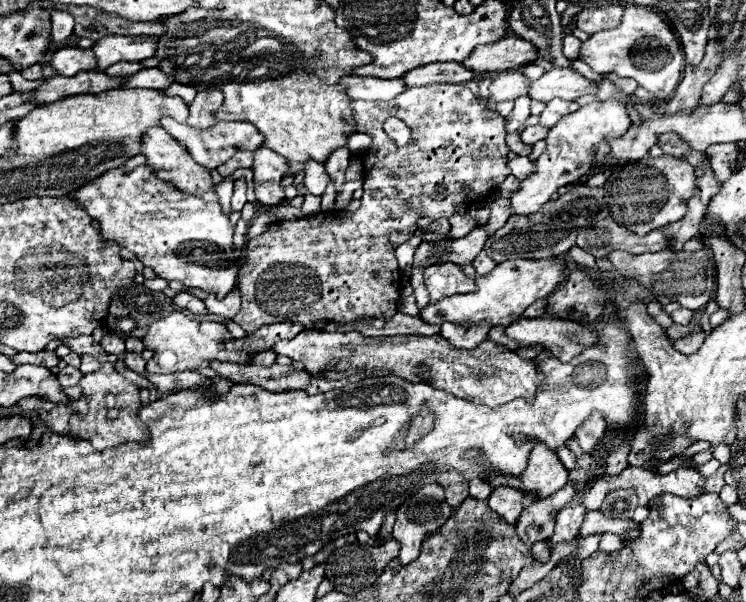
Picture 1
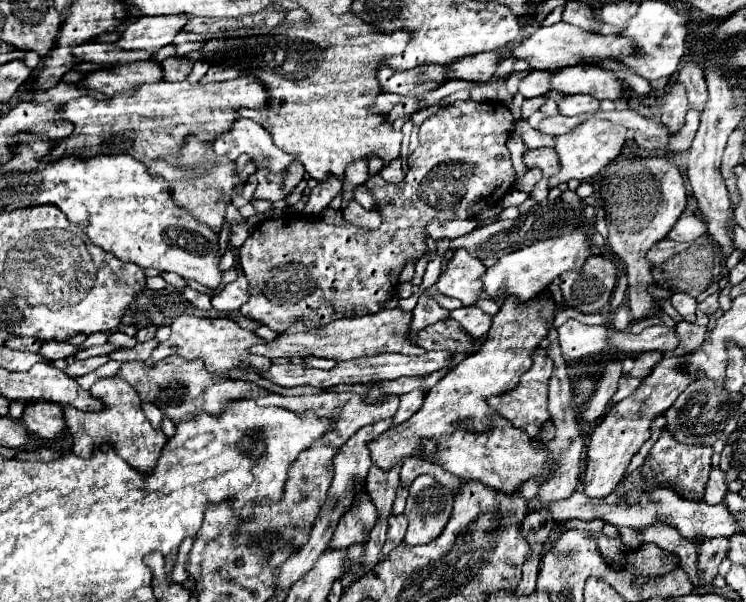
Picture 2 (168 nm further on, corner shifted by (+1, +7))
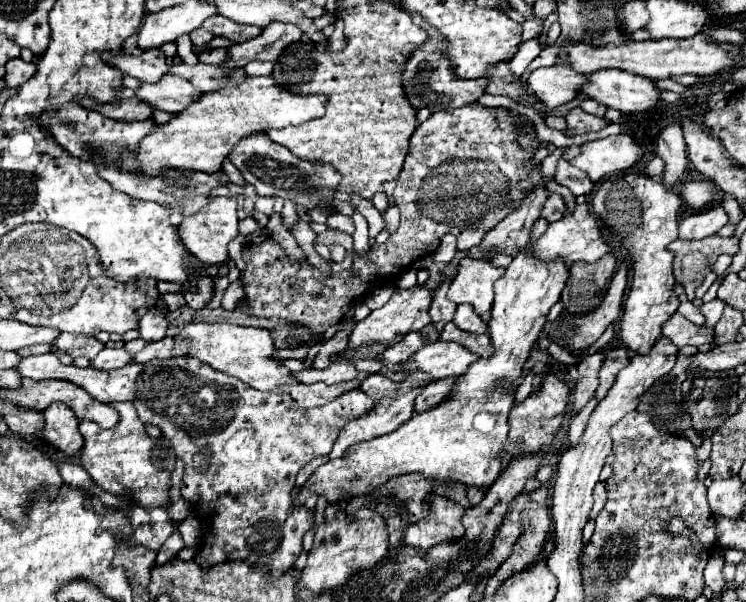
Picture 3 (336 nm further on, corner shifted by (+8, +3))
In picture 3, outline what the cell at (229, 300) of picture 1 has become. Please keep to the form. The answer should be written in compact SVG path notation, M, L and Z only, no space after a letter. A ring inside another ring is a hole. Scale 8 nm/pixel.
M234 281L234 283L230 283L228 289L224 291L222 307L228 309L228 311L232 311L232 309L236 309L236 303L238 303L240 299L244 299L244 287L242 287L240 281Z

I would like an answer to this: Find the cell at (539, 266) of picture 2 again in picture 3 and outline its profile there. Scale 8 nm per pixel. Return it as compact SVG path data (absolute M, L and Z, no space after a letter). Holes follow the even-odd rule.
M576 203L574 211L570 215L564 215L560 221L556 223L550 223L546 233L532 241L530 243L532 247L532 253L538 257L538 259L544 259L544 261L554 261L554 259L562 259L566 263L576 263L576 261L586 261L586 263L594 263L598 261L602 255L610 253L610 247L608 243L604 241L602 233L600 233L600 227L596 223L596 217L590 213L588 205L586 203Z

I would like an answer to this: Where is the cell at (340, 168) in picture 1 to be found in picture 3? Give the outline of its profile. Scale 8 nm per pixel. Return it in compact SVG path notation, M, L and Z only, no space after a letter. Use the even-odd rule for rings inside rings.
M390 207L388 211L384 211L384 219L386 219L386 229L388 233L394 233L400 225L400 211L396 207Z

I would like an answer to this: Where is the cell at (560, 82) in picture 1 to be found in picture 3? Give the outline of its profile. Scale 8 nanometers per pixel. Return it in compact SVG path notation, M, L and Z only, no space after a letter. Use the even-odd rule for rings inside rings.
M620 69L592 73L590 83L584 85L582 93L622 113L646 111L660 99L660 89L652 79L636 77L634 73L624 73Z

